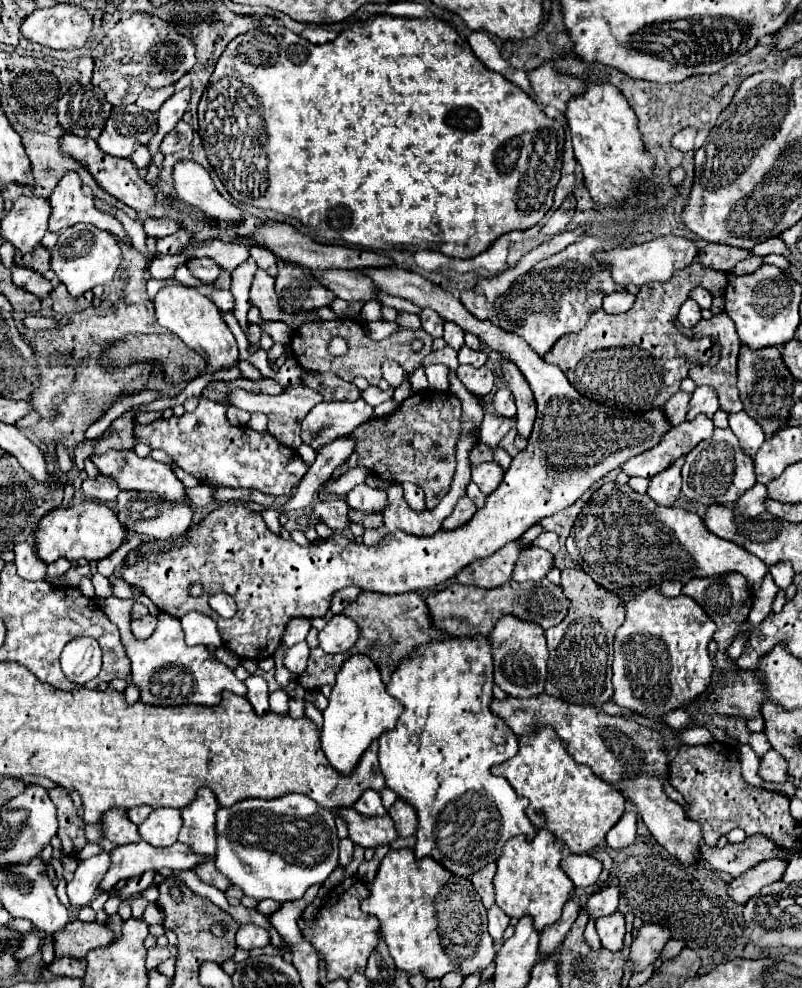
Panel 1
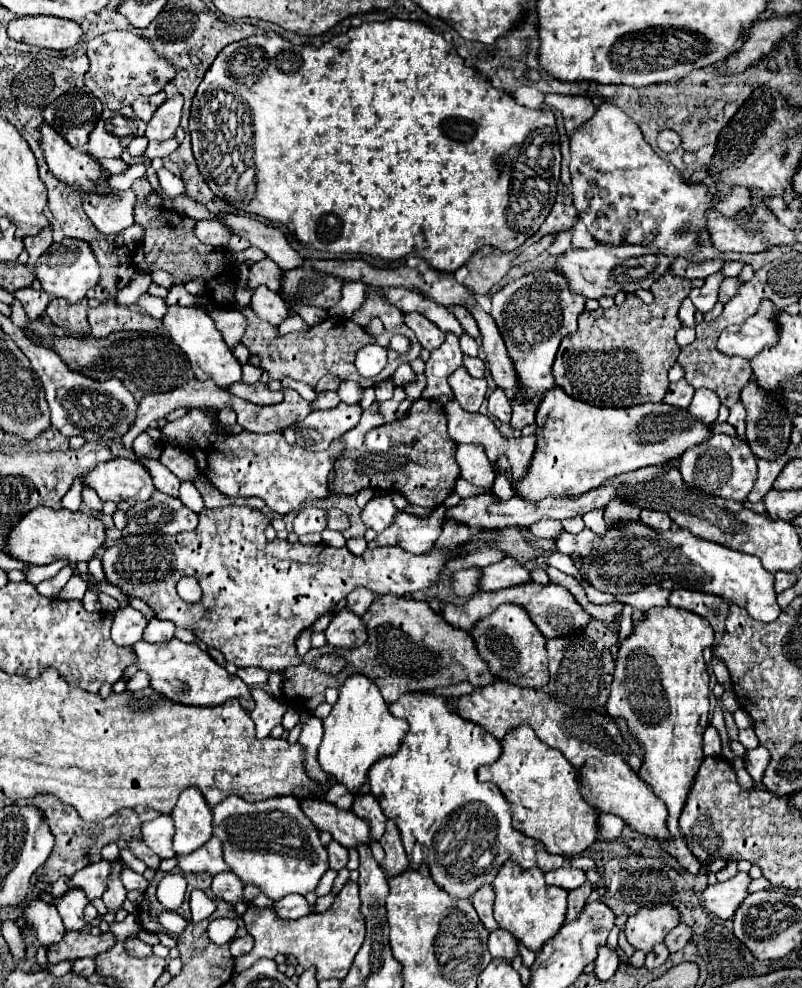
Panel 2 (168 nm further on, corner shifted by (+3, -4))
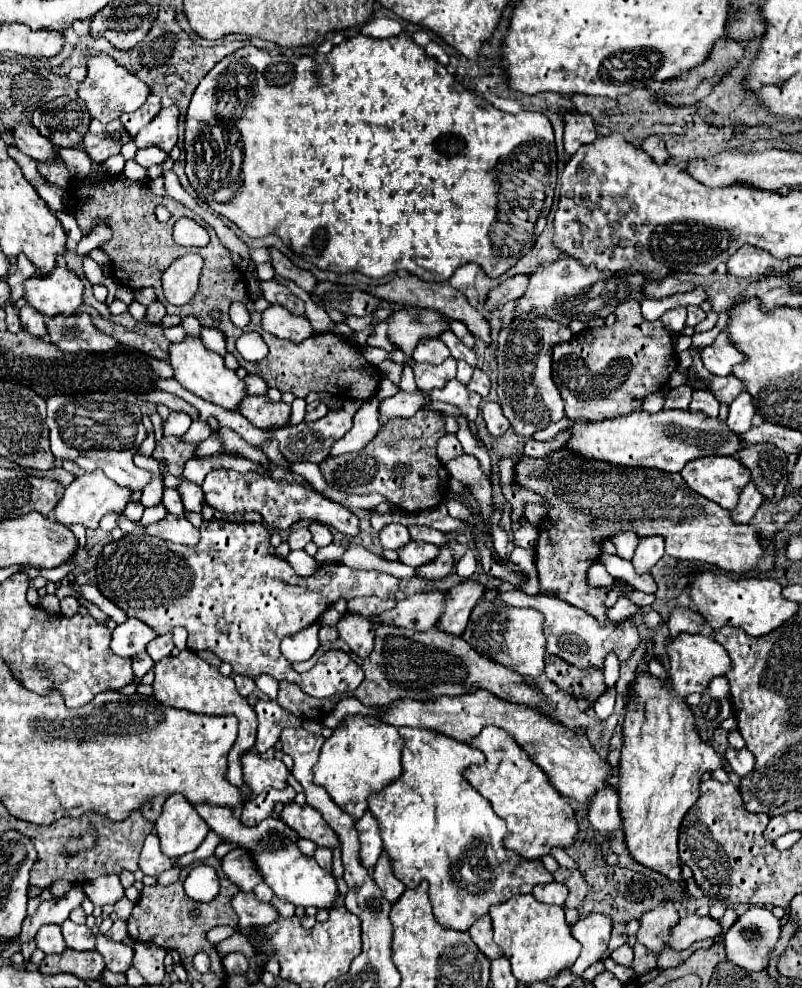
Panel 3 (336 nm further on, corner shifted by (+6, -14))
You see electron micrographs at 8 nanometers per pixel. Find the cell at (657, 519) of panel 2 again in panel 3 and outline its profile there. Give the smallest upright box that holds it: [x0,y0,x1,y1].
[632,536,664,574]

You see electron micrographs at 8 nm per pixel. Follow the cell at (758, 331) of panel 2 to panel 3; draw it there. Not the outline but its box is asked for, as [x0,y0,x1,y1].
[702,330,744,376]

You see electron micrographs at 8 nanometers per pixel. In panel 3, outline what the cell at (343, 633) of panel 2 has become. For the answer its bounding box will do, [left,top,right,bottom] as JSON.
[336,614,374,658]

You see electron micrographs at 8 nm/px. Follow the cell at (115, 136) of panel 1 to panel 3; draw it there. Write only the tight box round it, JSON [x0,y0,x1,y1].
[84,118,132,162]

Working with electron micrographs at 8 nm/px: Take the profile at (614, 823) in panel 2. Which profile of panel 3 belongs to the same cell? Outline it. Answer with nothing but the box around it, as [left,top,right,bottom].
[588,786,622,836]

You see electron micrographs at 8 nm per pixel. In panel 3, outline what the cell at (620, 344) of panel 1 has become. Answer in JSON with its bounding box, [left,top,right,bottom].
[552,300,678,422]

